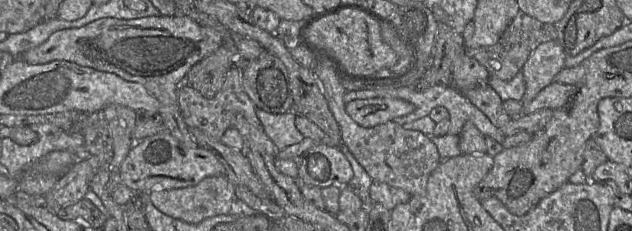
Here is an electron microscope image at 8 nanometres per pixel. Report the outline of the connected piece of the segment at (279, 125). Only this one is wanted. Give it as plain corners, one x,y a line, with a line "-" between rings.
257,108
256,116
278,150
297,144
305,138
296,128
294,110
284,114
272,114

